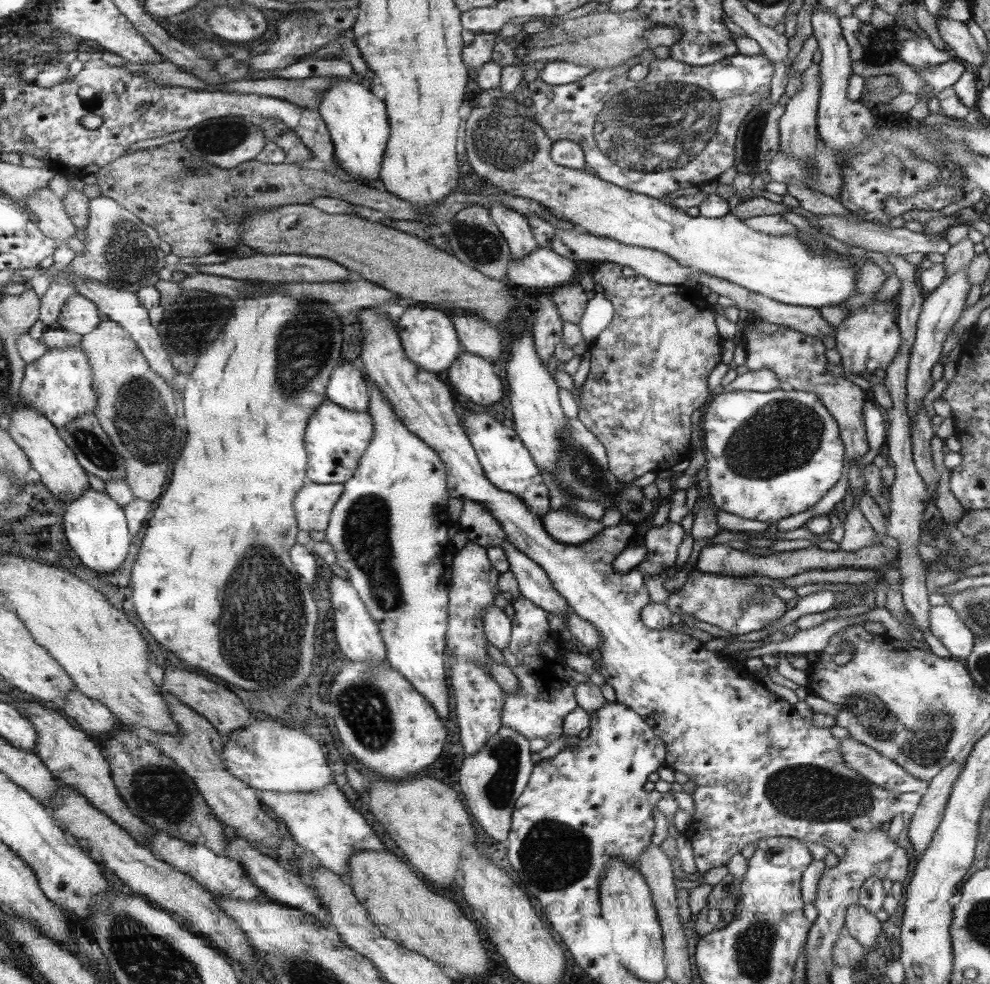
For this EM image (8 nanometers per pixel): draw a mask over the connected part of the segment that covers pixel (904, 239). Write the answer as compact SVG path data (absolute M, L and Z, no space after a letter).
M814 216L814 220L808 219L808 224L815 228L819 233L828 234L833 236L836 240L844 242L850 246L858 246L858 248L864 248L866 251L872 250L872 252L882 252L882 254L912 254L912 252L922 252L924 255L928 255L929 252L939 252L940 254L946 254L951 247L950 243L946 241L946 238L936 237L936 239L929 239L928 234L910 232L908 228L888 228L884 225L878 225L871 221L850 220L850 218L840 218L840 216Z

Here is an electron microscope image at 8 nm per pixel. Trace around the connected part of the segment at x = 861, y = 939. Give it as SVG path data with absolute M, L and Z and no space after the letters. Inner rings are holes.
M858 902L849 906L845 916L845 928L849 934L865 948L872 951L876 946L876 940L882 932L883 922L872 915Z

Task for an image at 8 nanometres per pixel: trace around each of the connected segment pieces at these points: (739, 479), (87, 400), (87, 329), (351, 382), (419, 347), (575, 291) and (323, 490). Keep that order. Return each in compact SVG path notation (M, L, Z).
M784 387L770 392L725 392L719 390L704 408L703 429L708 486L711 502L723 515L759 520L769 525L811 509L840 478L844 468L844 445L836 418L814 391Z
M80 345L48 349L38 360L27 364L22 382L23 406L39 410L54 426L64 428L85 412L97 408L96 378L88 355Z
M74 293L65 302L59 314L58 329L66 333L76 333L84 336L91 333L98 325L101 313L91 299Z
M358 362L340 363L332 370L332 378L328 381L327 398L348 410L365 412L368 409L369 390L366 390L366 378Z
M426 306L408 307L395 326L398 327L399 337L402 339L407 358L424 371L432 373L448 371L463 351L455 323L452 322L447 311Z
M573 282L552 290L550 295L563 322L579 325L591 293L584 290L578 282Z
M310 482L299 489L295 498L295 514L301 530L324 532L332 521L333 509L343 496L345 486Z

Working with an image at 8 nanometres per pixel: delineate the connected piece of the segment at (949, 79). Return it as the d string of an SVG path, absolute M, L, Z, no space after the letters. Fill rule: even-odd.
M952 57L944 64L937 64L927 69L916 69L915 71L920 79L926 80L926 84L930 85L935 94L938 94L942 90L954 86L966 69L966 64Z

